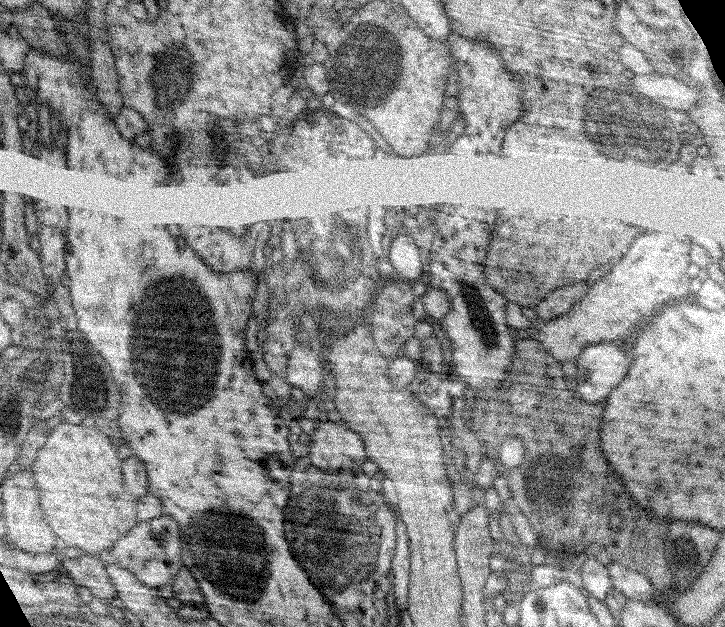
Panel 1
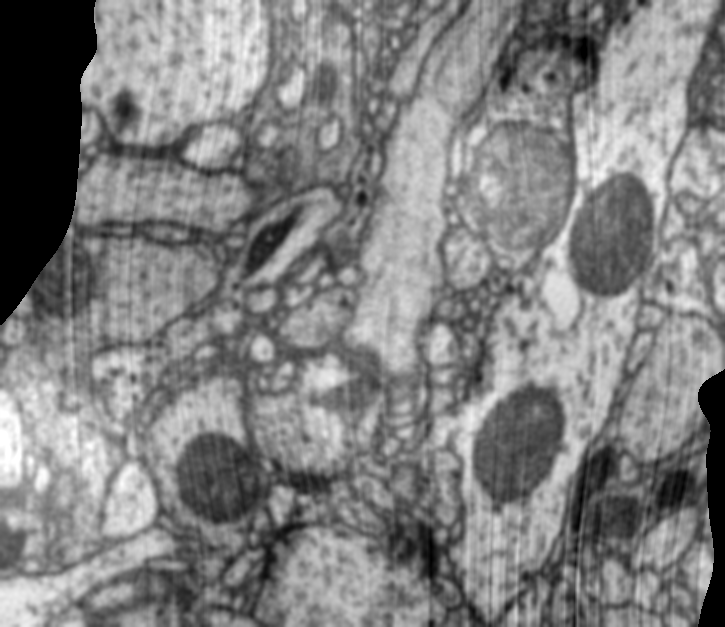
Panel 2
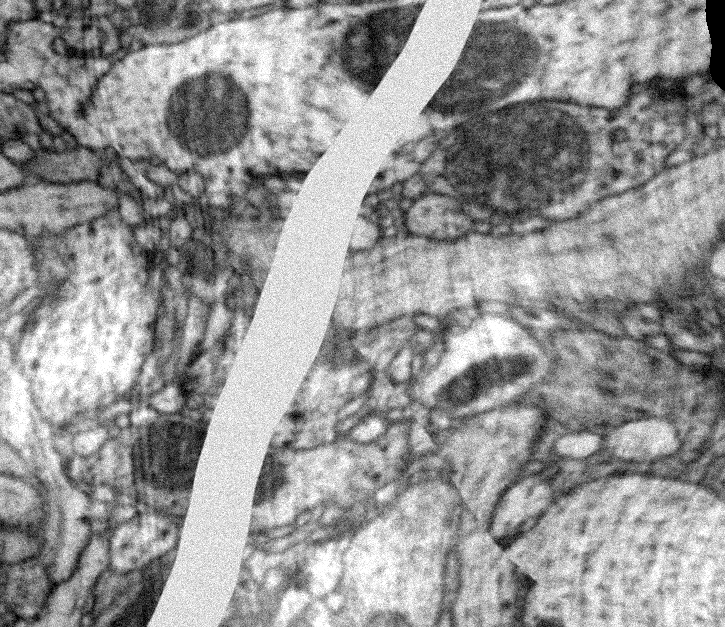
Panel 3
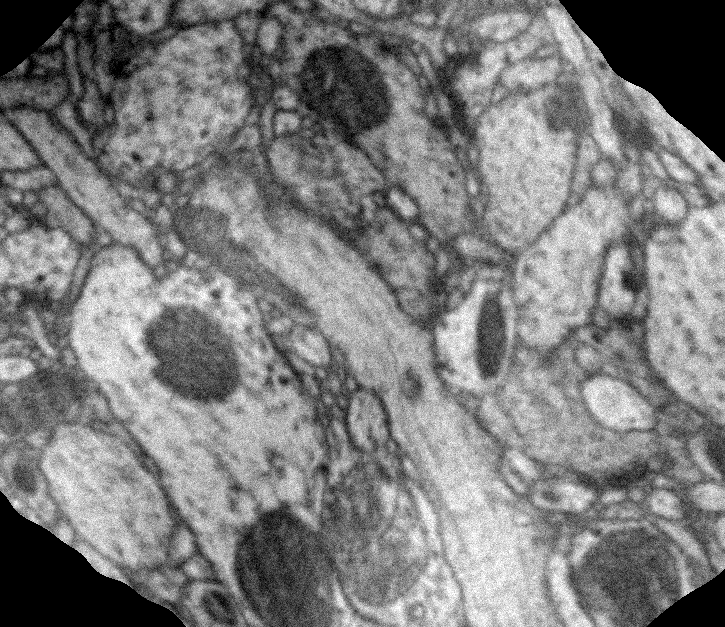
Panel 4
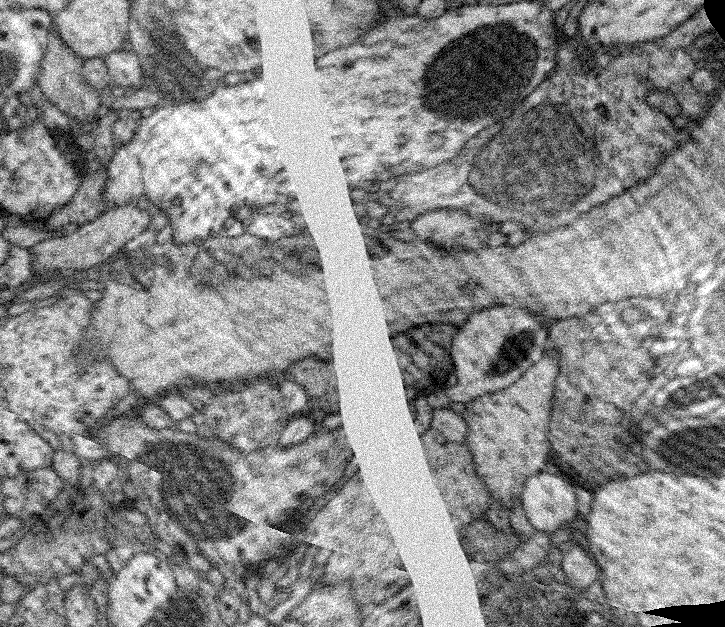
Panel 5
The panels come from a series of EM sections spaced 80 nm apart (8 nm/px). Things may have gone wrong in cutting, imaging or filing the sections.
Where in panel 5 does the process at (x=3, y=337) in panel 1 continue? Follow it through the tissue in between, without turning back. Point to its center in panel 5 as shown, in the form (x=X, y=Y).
(x=123, y=67)

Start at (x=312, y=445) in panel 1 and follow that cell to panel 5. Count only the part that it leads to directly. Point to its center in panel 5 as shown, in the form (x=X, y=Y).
(x=440, y=226)

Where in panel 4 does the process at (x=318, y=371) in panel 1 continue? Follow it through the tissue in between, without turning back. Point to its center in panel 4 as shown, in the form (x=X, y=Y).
(x=312, y=347)

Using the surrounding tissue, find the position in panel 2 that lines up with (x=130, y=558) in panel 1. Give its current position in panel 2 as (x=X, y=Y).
(x=687, y=287)

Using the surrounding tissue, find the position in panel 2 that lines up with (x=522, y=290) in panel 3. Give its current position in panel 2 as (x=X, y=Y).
(x=388, y=180)

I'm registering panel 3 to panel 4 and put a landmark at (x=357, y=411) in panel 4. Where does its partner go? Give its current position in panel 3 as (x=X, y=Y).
(x=425, y=219)

